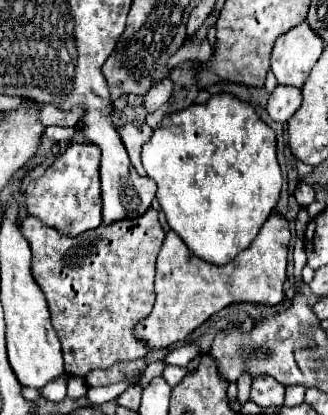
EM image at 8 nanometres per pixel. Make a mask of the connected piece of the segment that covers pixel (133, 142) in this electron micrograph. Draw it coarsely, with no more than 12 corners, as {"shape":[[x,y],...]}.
{"shape":[[133,121],[117,127],[137,173],[145,175],[141,149],[153,129]]}

